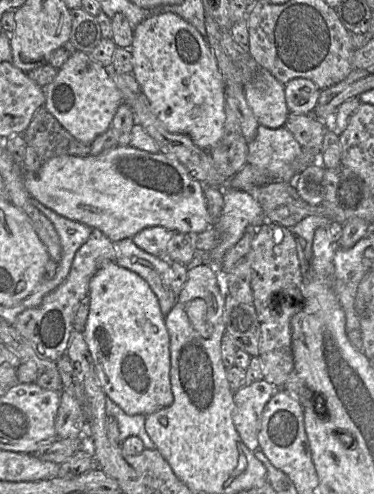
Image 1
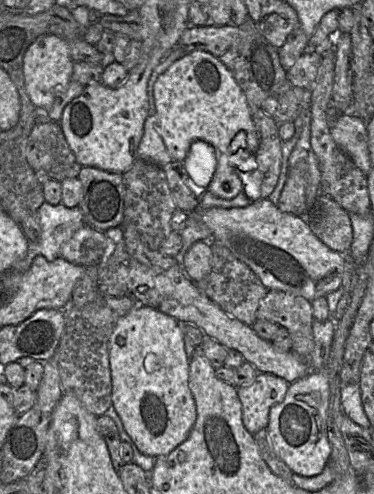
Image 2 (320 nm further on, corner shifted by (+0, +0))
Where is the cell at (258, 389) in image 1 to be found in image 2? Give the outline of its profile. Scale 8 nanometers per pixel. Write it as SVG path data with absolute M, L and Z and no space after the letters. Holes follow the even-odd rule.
M258 372L249 384L237 388L242 423L250 434L267 427L271 407L283 401L288 387L284 379Z

